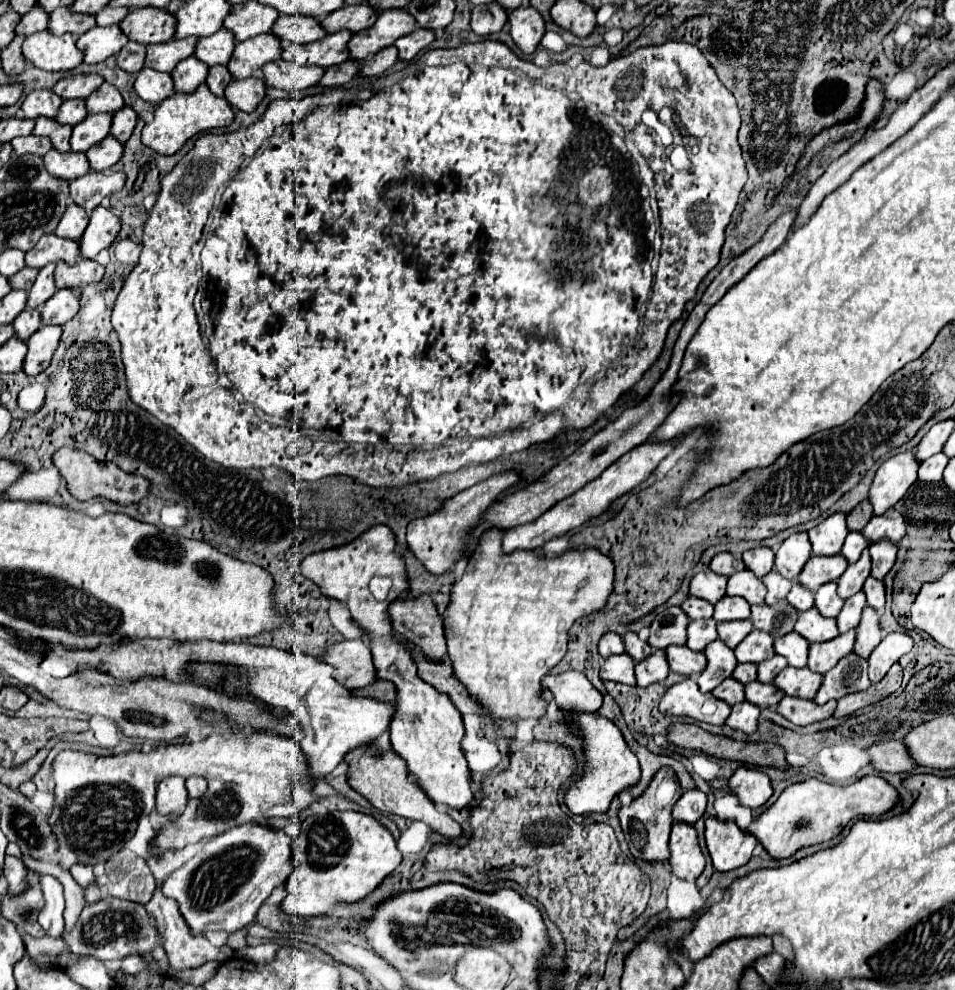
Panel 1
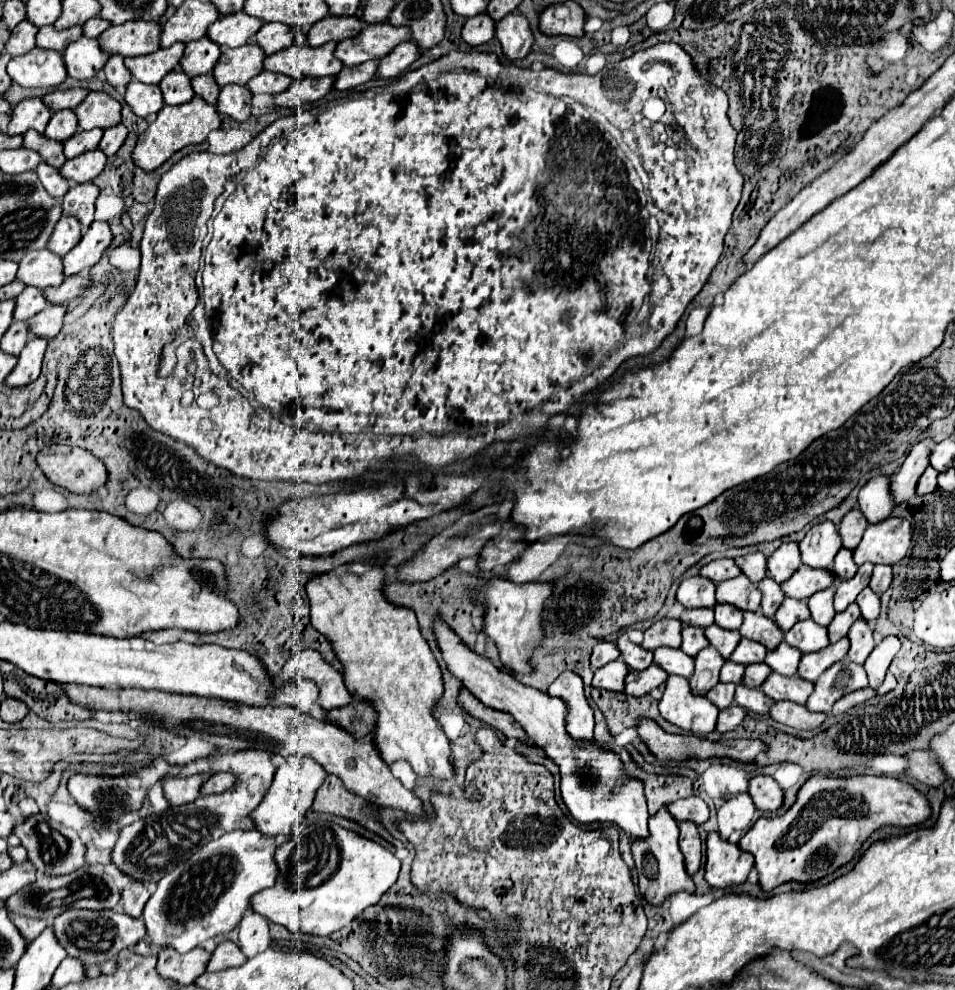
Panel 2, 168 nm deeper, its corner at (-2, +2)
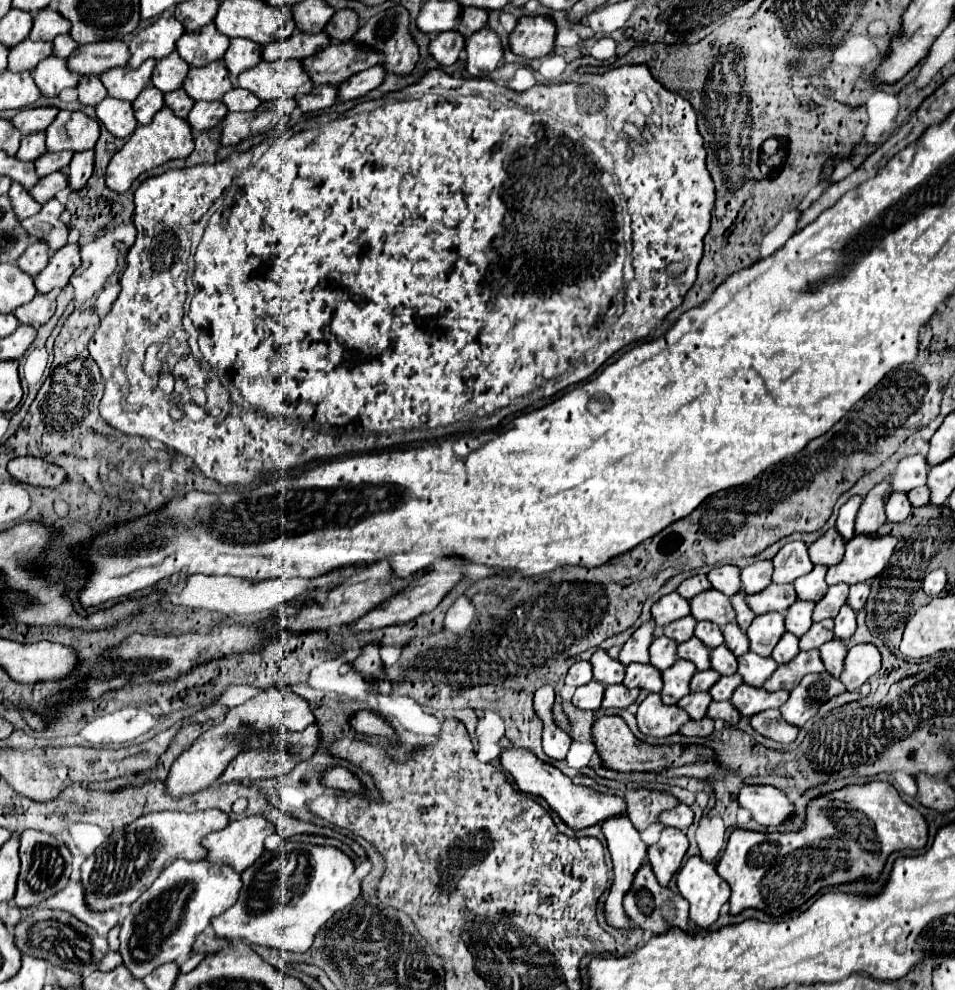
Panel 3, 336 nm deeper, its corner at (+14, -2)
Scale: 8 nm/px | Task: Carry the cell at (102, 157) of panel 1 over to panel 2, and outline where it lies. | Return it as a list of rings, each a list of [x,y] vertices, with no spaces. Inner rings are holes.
[[[94,149],[94,151],[82,153],[76,159],[66,161],[60,169],[60,175],[74,183],[88,183],[104,169],[106,161],[108,159],[104,157],[104,153],[100,153],[100,149]]]

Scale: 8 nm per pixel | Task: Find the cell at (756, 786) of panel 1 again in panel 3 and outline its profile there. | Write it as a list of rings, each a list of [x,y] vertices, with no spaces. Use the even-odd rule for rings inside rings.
[[[744,785],[738,803],[748,809],[760,825],[780,825],[794,811],[788,797],[772,785]]]

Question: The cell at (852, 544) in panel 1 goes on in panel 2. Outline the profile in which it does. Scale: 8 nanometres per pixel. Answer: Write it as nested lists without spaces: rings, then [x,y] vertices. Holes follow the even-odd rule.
[[[840,549],[838,555],[834,557],[832,567],[830,567],[828,571],[834,575],[836,581],[842,581],[842,579],[850,579],[850,577],[854,577],[858,569],[856,569],[856,565],[854,565],[854,561],[852,561],[852,551],[848,551],[848,549]]]

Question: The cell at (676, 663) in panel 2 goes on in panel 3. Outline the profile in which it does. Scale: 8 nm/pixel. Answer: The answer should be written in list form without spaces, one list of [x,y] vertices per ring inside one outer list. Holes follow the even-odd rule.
[[[632,663],[626,667],[626,677],[624,677],[624,685],[626,687],[642,687],[648,691],[660,691],[662,677],[660,671],[654,669],[654,665],[650,663]]]

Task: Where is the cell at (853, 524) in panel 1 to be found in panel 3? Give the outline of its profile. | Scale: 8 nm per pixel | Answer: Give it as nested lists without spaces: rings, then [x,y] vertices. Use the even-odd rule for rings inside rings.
[[[832,527],[810,545],[808,553],[814,565],[832,567],[844,557],[844,539],[840,537],[840,533],[836,533],[836,527]]]

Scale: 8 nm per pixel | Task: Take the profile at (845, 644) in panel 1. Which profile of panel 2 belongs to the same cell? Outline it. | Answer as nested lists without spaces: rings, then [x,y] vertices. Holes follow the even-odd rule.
[[[848,637],[840,639],[834,645],[828,645],[824,649],[820,649],[816,653],[802,655],[800,665],[798,665],[798,677],[814,683],[830,665],[838,663],[846,653],[848,653]]]

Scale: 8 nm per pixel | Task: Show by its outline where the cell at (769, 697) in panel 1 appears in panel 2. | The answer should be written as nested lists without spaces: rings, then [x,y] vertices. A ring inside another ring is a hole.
[[[738,685],[736,695],[734,695],[734,703],[746,711],[764,715],[770,711],[770,705],[774,701],[768,701],[768,697],[764,697],[764,693],[760,693],[760,689],[748,689],[744,685]]]

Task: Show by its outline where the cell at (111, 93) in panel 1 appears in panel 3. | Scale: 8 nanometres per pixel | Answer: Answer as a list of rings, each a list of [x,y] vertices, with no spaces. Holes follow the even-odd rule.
[[[60,111],[54,123],[46,129],[46,147],[48,151],[86,151],[92,149],[98,141],[100,123],[82,111]]]

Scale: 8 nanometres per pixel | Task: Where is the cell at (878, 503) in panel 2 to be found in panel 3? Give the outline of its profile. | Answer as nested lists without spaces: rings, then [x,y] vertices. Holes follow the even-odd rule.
[[[854,495],[850,497],[838,511],[838,519],[836,519],[836,529],[840,531],[840,535],[848,541],[854,537],[854,521],[856,521],[856,513],[862,505],[862,497]]]

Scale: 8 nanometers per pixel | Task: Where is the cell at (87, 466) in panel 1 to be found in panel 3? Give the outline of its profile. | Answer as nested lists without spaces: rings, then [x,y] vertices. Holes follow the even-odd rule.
[[[36,457],[12,459],[8,463],[8,473],[20,483],[28,483],[36,487],[50,487],[50,489],[66,481],[66,471],[62,467],[46,463],[44,459],[36,459]]]

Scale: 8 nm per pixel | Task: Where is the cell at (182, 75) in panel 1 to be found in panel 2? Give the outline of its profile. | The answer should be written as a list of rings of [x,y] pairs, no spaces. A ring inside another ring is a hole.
[[[180,69],[170,71],[160,81],[164,103],[166,105],[182,105],[182,103],[188,103],[194,97],[194,93],[192,93],[192,89],[188,89],[188,85],[190,85],[190,77],[184,77],[184,73],[180,73]]]

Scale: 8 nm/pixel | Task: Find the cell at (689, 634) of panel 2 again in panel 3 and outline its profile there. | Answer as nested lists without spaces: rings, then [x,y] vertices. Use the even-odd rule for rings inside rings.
[[[664,635],[654,639],[650,647],[650,663],[660,671],[672,667],[676,663],[676,649],[678,649],[676,641],[668,641],[668,637]]]

